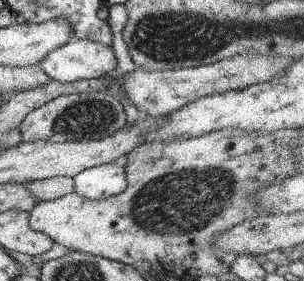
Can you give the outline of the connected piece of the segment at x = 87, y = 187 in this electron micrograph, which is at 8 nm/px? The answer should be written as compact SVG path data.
M124 161L110 162L81 171L73 178L73 191L91 201L115 197L127 188Z

